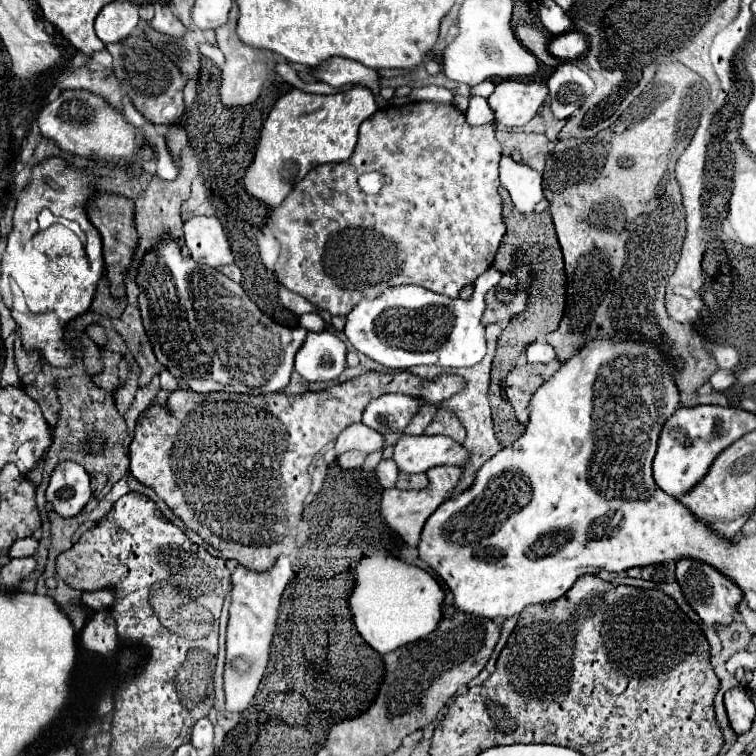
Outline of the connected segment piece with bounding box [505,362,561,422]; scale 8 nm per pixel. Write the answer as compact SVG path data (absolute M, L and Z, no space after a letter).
M561 362L530 364L523 368L515 368L505 380L505 392L511 398L515 416L519 422L527 422L529 418L529 400L533 392L551 378L559 370Z

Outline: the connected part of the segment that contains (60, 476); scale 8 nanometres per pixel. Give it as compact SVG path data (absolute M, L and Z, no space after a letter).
M61 462L53 470L47 500L57 514L65 518L79 514L89 502L91 494L91 476L77 462Z

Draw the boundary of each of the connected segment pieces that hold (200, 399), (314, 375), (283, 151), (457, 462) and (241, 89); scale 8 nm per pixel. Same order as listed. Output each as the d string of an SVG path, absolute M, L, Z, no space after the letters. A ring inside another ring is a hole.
M405 370L399 374L369 372L327 390L305 392L297 396L287 396L281 392L259 396L229 392L197 394L193 390L179 388L169 394L165 404L151 404L145 412L141 412L129 446L129 468L131 474L141 484L153 488L157 496L171 508L171 512L191 530L195 530L205 544L219 548L223 558L235 558L245 568L263 572L273 566L277 556L291 554L295 550L303 500L311 490L311 476L307 472L311 458L325 444L335 440L341 430L359 422L365 406L371 400L387 392L403 392L415 394L421 400L427 398L429 402L441 402L457 394L463 386L463 378L457 376L439 376L431 382L425 382ZM283 434L289 434L289 456L285 464L281 464Z
M309 332L295 354L295 372L307 382L329 382L347 368L345 342L333 332Z
M353 86L351 90L347 92L337 92L337 94L331 94L331 96L323 96L323 94L307 94L307 92L301 92L297 88L289 90L287 94L283 94L273 110L269 112L265 124L263 124L263 130L261 130L261 140L259 140L259 146L257 146L257 152L255 152L255 160L253 164L249 166L247 174L245 174L245 188L249 194L253 194L255 198L263 200L265 204L269 204L271 208L279 206L285 196L293 190L293 186L303 180L303 176L319 166L319 164L329 164L329 162L343 162L351 156L353 148L355 148L355 142L357 142L357 130L359 130L359 124L369 118L373 112L377 110L375 106L375 96L369 88L365 86Z
M423 434L421 436L403 436L395 444L395 454L393 454L393 460L401 472L427 472L429 468L435 468L435 466L461 466L463 462L467 462L467 458L469 458L467 450L443 434L439 434L439 436L423 436Z
M233 6L227 24L223 24L221 28L215 30L217 32L217 46L225 54L225 64L221 68L221 102L225 106L253 104L257 100L257 96L261 94L261 90L267 86L267 80L269 80L269 76L273 76L275 66L277 66L275 58L269 50L255 50L243 42L239 42L239 38L235 34L237 16L239 16L239 10L237 10L237 6Z

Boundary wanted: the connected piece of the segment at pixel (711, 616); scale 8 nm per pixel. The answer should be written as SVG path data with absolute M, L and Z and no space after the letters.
M679 560L677 562L677 582L681 584L681 590L687 602L701 616L705 624L717 626L717 624L731 622L733 612L737 610L737 604L741 600L741 590L735 586L735 582L731 582L731 578L723 578L719 570L711 570L711 566L703 566L703 562Z

